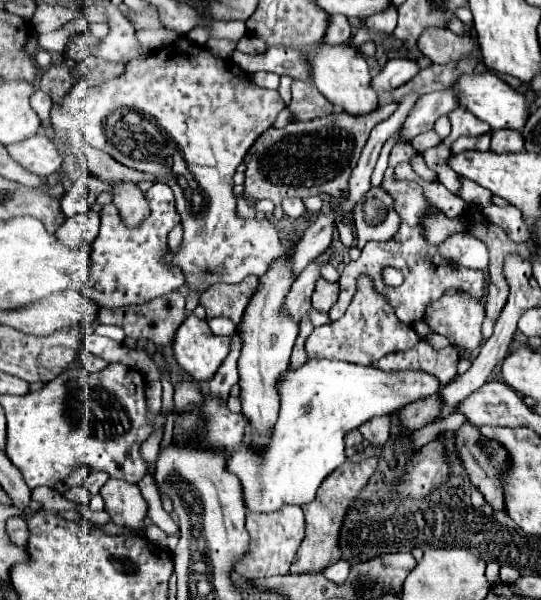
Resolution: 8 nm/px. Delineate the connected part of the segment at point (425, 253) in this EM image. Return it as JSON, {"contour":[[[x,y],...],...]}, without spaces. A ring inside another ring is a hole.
{"contour":[[[398,143],[392,151],[390,151],[390,163],[388,163],[388,169],[384,173],[384,181],[382,181],[382,187],[388,189],[392,195],[394,195],[394,207],[396,207],[396,213],[400,215],[402,223],[400,223],[400,229],[398,233],[388,239],[388,241],[372,241],[372,243],[366,243],[366,247],[362,249],[362,255],[358,261],[350,261],[344,271],[342,271],[342,277],[340,277],[340,297],[336,301],[336,305],[330,309],[330,323],[334,323],[338,317],[344,315],[346,307],[350,305],[350,299],[356,291],[356,277],[360,273],[366,273],[374,279],[374,287],[378,293],[382,293],[390,303],[392,307],[396,309],[396,315],[402,323],[406,325],[414,325],[416,321],[422,319],[424,315],[424,307],[438,299],[440,295],[444,295],[450,287],[458,287],[474,297],[482,297],[484,295],[484,271],[474,271],[474,269],[464,269],[464,267],[458,267],[456,263],[452,263],[450,259],[444,259],[436,245],[428,245],[422,237],[422,215],[428,207],[428,201],[424,201],[422,193],[414,193],[414,195],[402,195],[398,193],[398,181],[394,179],[394,169],[400,161],[408,161],[410,157],[414,155],[414,149],[410,147],[410,143]],[[386,267],[394,267],[398,271],[402,271],[404,275],[404,283],[400,287],[388,287],[382,283],[382,271]]]}

